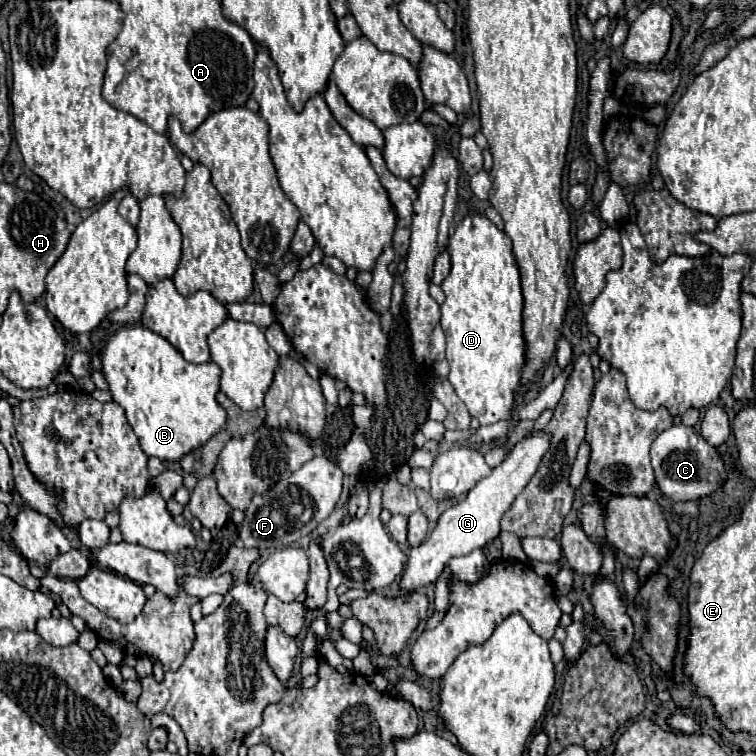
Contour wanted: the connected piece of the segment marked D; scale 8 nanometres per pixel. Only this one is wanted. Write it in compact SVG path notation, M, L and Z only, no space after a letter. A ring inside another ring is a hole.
M474 213L456 225L448 241L448 253L452 269L440 285L446 295L440 305L440 325L448 345L448 381L470 415L482 425L492 425L508 417L524 365L522 289L512 239L488 217Z

